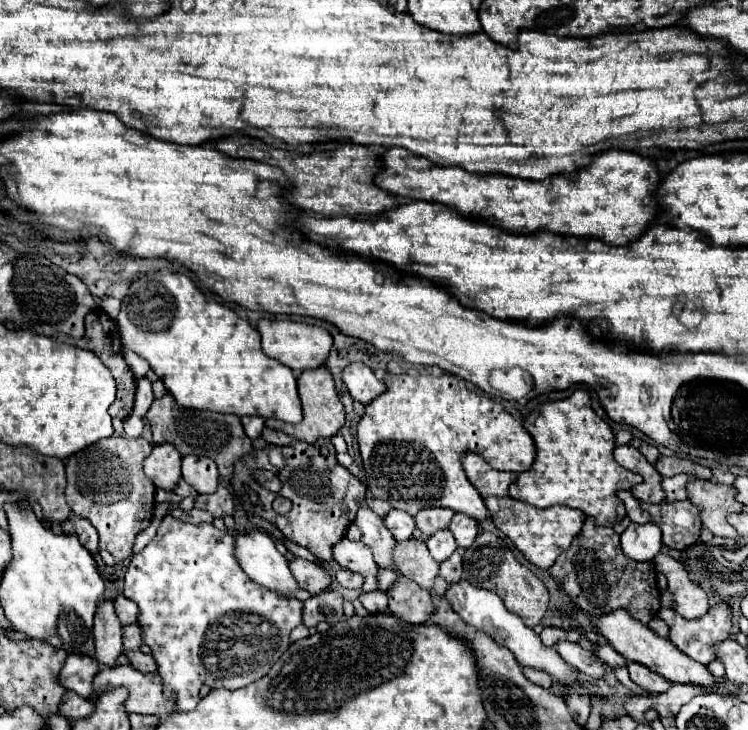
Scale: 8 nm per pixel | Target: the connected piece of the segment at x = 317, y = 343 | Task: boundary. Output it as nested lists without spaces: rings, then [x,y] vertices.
[[[260,319],[256,325],[260,337],[262,337],[262,349],[268,357],[286,363],[294,371],[304,371],[304,369],[316,369],[322,367],[328,359],[330,347],[332,347],[332,337],[324,327],[310,325],[302,321],[290,319]]]

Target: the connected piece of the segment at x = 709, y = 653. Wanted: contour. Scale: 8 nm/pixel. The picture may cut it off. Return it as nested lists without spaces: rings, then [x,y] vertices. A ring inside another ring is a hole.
[[[710,595],[712,599],[712,605],[708,609],[708,613],[704,617],[698,617],[694,621],[690,619],[682,619],[678,617],[678,613],[674,613],[672,609],[660,609],[658,617],[670,627],[670,633],[668,633],[668,639],[682,651],[686,653],[690,659],[698,661],[698,663],[704,663],[708,665],[710,661],[716,659],[716,651],[714,647],[720,645],[722,641],[726,641],[730,637],[730,631],[732,631],[732,609],[728,605],[726,599],[718,597],[718,595]]]

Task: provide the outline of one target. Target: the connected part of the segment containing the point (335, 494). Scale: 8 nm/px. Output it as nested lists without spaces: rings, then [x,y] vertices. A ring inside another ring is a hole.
[[[294,439],[288,447],[282,447],[282,455],[286,461],[284,469],[278,471],[282,489],[278,493],[270,493],[264,487],[252,483],[252,489],[258,495],[258,505],[250,505],[244,495],[244,509],[250,513],[260,513],[260,517],[268,517],[284,533],[286,539],[306,547],[320,561],[330,561],[332,547],[346,535],[346,529],[354,521],[354,513],[358,511],[358,501],[364,501],[366,497],[366,485],[360,483],[346,467],[336,461],[336,451],[330,439],[320,439],[314,445]],[[322,445],[330,449],[328,457],[320,455]],[[278,495],[288,497],[292,501],[290,513],[278,515],[272,511],[272,501]]]

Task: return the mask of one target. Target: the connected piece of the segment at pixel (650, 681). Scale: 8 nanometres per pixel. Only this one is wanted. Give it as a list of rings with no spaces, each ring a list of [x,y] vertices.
[[[630,663],[628,671],[630,671],[630,679],[638,687],[642,687],[646,693],[664,693],[670,687],[670,681],[652,673],[648,667],[644,667],[640,663]]]

